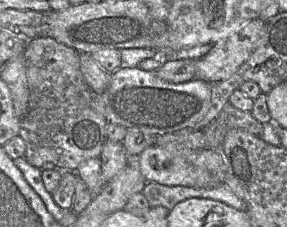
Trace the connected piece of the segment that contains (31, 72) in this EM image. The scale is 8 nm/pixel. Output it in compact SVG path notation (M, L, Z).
M36 37L28 41L26 49L23 52L23 58L26 67L27 84L29 88L29 103L26 115L22 118L21 128L18 136L21 137L26 144L25 159L29 164L41 169L45 163L53 163L61 170L70 170L76 172L78 166L85 160L90 158L99 158L102 148L106 140L107 120L102 112L96 108L97 93L85 81L80 69L80 52L72 47L56 41L50 37Z

